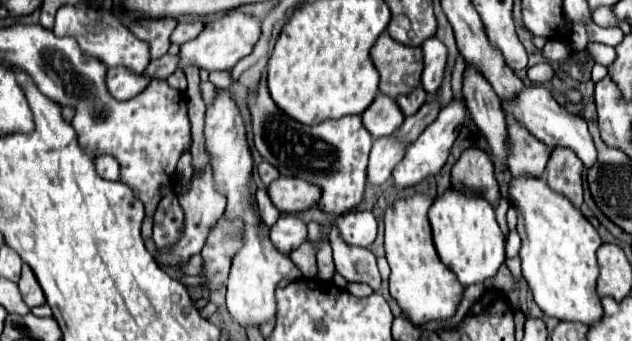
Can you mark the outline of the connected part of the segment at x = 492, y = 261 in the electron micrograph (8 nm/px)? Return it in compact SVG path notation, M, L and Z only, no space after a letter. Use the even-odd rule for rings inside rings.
M450 188L444 196L434 200L428 216L430 216L436 252L440 260L456 274L456 280L462 286L480 284L496 276L498 268L506 260L504 234L496 222L492 206L484 198L466 196Z

